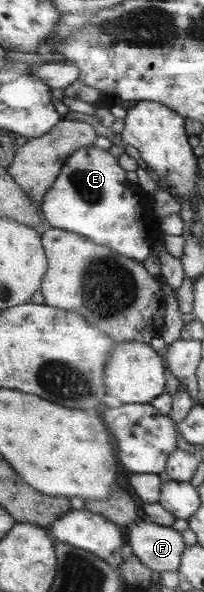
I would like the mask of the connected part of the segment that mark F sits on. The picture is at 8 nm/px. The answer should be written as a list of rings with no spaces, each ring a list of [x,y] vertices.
[[[141,521],[125,528],[126,544],[145,566],[154,572],[175,572],[181,568],[187,544],[181,531]]]

